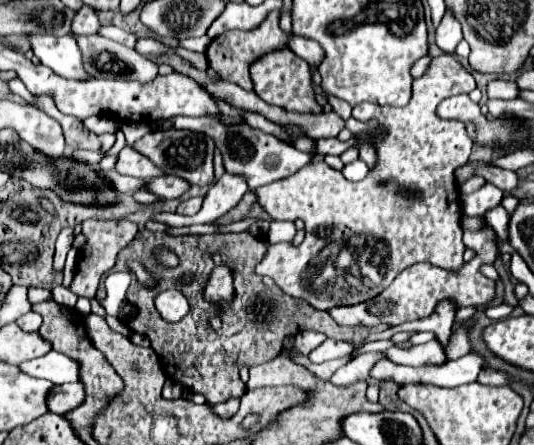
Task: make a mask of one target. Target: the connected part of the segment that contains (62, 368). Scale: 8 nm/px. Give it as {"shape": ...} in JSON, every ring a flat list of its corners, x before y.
{"shape":[[56,350,44,354,42,358,18,364,18,368,32,378,42,378,42,380,48,380,52,384,76,382,78,370,80,370,80,366,72,358,68,358]]}

